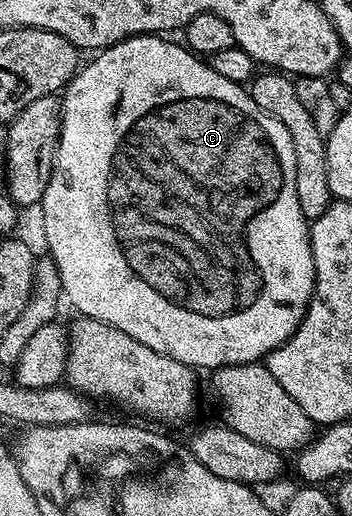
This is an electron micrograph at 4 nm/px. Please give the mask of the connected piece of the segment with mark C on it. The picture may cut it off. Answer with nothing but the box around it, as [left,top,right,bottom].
[40,33,314,369]

